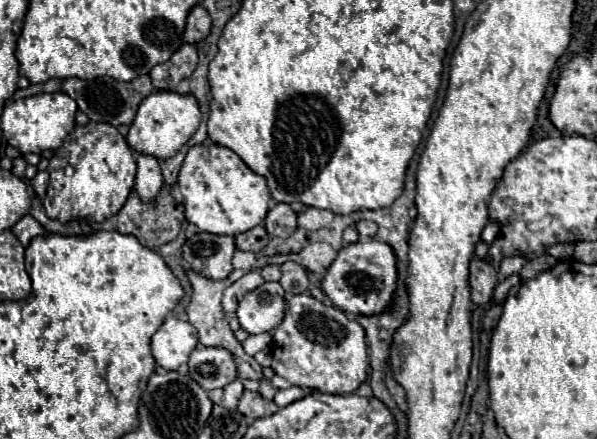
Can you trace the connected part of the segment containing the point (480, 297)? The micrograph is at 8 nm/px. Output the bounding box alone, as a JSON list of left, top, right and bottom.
[469,259,497,305]

